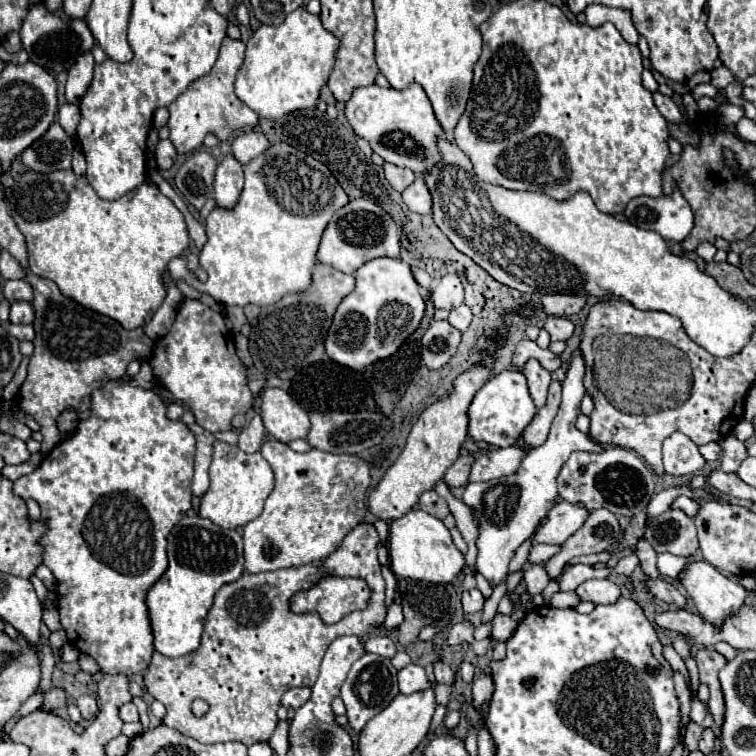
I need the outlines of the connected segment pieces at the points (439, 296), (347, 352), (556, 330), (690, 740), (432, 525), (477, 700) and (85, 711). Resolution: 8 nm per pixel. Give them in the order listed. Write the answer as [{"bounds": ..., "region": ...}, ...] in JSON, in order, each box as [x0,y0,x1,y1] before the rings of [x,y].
[{"bounds":[431,274,463,308],"region":[[[447,274],[439,280],[433,282],[431,286],[431,298],[435,308],[457,308],[459,304],[463,304],[463,284],[461,278],[457,274]]]},{"bounds":[325,258,425,370],"region":[[[397,258],[369,260],[357,270],[355,280],[355,290],[343,298],[333,316],[325,350],[337,364],[363,370],[397,352],[405,338],[417,330],[425,312],[425,302],[409,264]]]},{"bounds":[543,316,573,340],"region":[[[549,316],[543,328],[549,332],[551,340],[569,340],[573,336],[573,322],[569,318]]]},{"bounds":[685,721,703,751],"region":[[[690,721],[685,734],[685,747],[690,751],[698,750],[698,743],[701,738],[703,728],[697,723]]]},{"bounds":[389,510,465,584],"region":[[[409,510],[405,516],[389,524],[389,558],[391,570],[397,578],[409,578],[431,584],[453,582],[465,566],[465,556],[455,548],[451,532],[439,518],[423,510]]]},{"bounds":[473,672,493,708],"region":[[[481,672],[473,680],[473,704],[475,704],[475,708],[481,708],[481,704],[491,700],[491,696],[493,696],[493,678],[489,676],[489,672]]]},{"bounds":[77,696,99,720],"region":[[[81,696],[79,700],[77,700],[77,706],[79,706],[79,710],[81,710],[81,716],[85,718],[85,720],[93,720],[95,718],[95,714],[99,712],[99,708],[97,708],[97,698],[95,696]]]}]

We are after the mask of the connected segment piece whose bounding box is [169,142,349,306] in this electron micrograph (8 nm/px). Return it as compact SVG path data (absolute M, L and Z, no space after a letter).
M279 142L269 146L261 156L251 160L245 166L245 188L241 198L233 210L215 208L207 216L207 244L199 254L199 262L207 272L207 282L199 282L193 272L187 270L187 262L183 258L175 258L169 264L169 274L173 280L187 280L195 290L209 294L213 300L225 306L269 306L281 300L285 294L301 292L309 288L313 266L317 264L317 248L321 236L337 208L343 208L349 202L345 190L337 184L337 178L329 172L325 164L319 160L301 154L297 148Z

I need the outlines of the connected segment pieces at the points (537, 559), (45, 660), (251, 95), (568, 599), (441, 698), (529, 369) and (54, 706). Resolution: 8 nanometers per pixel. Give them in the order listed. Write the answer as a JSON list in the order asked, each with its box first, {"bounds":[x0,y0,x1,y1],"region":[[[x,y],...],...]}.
[{"bounds":[527,544,561,564],"region":[[[535,544],[527,556],[529,564],[541,564],[547,562],[549,558],[553,558],[557,552],[561,550],[559,544]]]},{"bounds":[37,644,55,692],"region":[[[43,644],[41,646],[43,650],[43,658],[41,658],[41,682],[39,682],[39,688],[37,692],[47,692],[53,684],[51,684],[51,672],[55,668],[55,654],[53,654],[53,648],[49,644]]]},{"bounds":[235,6,339,118],"region":[[[305,6],[291,12],[281,24],[263,24],[259,26],[249,42],[245,52],[245,62],[241,64],[235,80],[235,94],[241,102],[245,102],[251,110],[255,110],[261,118],[281,118],[289,112],[315,108],[321,88],[329,80],[329,72],[335,64],[335,52],[339,48],[337,36],[333,36],[327,28],[323,28],[319,14],[307,12]]]},{"bounds":[551,592,579,608],"region":[[[557,592],[551,598],[553,608],[575,608],[577,604],[579,604],[579,598],[575,596],[575,592]]]},{"bounds":[435,684,455,704],"region":[[[437,684],[437,688],[435,688],[437,704],[447,704],[453,690],[455,690],[455,684]]]},{"bounds":[523,360,551,408],"region":[[[529,360],[525,364],[523,374],[525,374],[527,382],[529,382],[529,392],[531,392],[531,398],[533,398],[535,406],[543,408],[545,400],[547,400],[547,390],[549,390],[551,374],[545,368],[541,368],[541,364],[537,360]]]},{"bounds":[39,686,69,712],"region":[[[53,686],[53,688],[45,694],[43,704],[41,704],[41,708],[39,708],[39,710],[55,712],[55,710],[59,710],[59,708],[65,708],[65,706],[67,706],[67,702],[69,702],[67,692],[65,692],[63,688],[55,688],[55,686]]]}]

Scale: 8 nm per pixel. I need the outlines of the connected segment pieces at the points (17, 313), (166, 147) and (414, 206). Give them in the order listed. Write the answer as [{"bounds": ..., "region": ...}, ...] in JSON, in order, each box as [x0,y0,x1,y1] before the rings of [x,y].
[{"bounds":[9,300,33,324],"region":[[[19,300],[19,302],[13,302],[11,304],[11,316],[9,320],[13,324],[31,324],[33,322],[33,306],[25,300]]]},{"bounds":[155,140,177,170],"region":[[[159,140],[159,144],[157,144],[157,150],[155,150],[157,166],[159,166],[161,170],[167,170],[167,168],[171,168],[171,166],[173,166],[173,162],[175,162],[175,156],[177,156],[177,152],[175,152],[173,144],[171,144],[169,140]]]},{"bounds":[403,176,433,214],"region":[[[417,176],[415,182],[403,190],[403,200],[417,214],[431,214],[433,202],[431,202],[431,194],[423,176]]]}]

